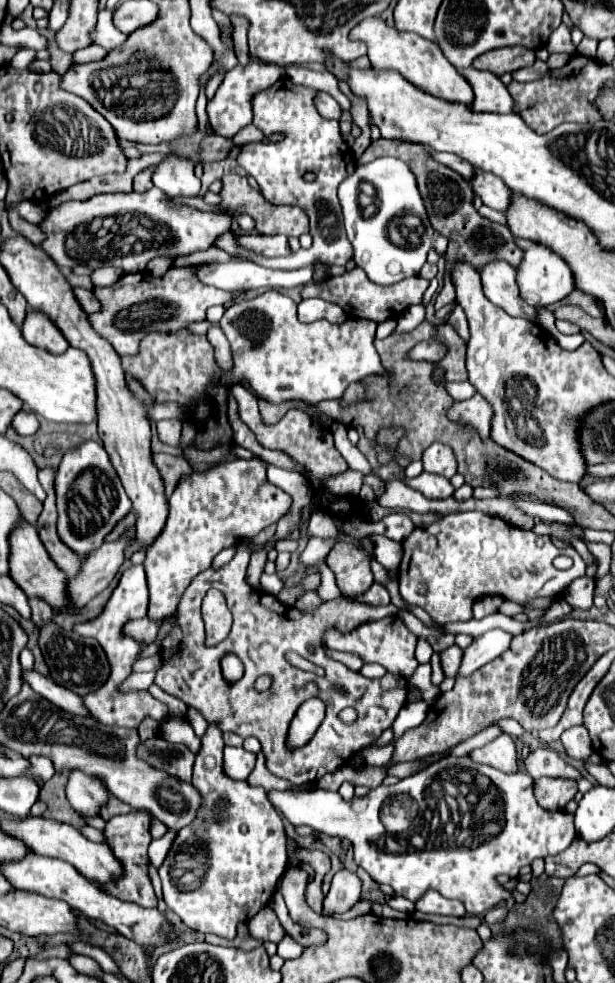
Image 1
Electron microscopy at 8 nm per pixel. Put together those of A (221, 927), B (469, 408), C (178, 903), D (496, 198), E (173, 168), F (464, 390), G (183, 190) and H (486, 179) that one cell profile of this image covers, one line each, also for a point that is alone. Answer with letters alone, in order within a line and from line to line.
A C
B
D H
E G
F

